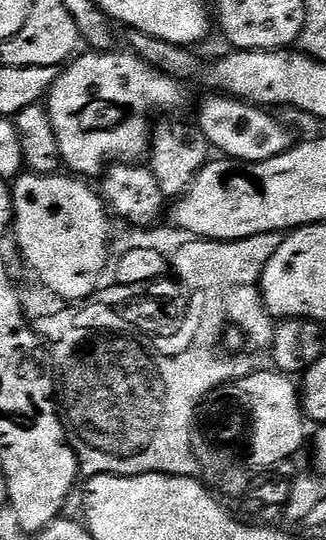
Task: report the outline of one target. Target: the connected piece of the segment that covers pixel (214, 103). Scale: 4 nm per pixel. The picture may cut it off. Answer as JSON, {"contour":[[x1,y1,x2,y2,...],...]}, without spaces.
{"contour":[[210,94,199,110,197,125,207,136,210,145,222,155,234,161,259,163,273,159,277,155,285,154,295,144,288,128,281,124,270,111,262,107,245,103,240,99,219,94]]}

